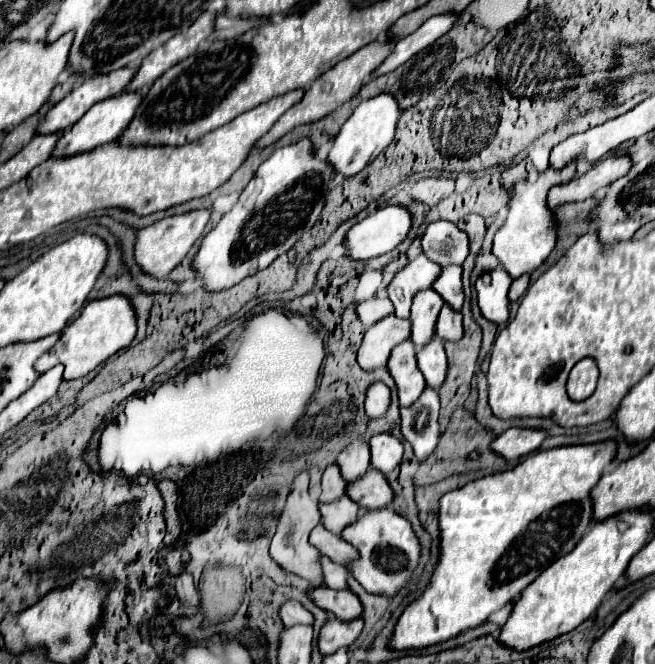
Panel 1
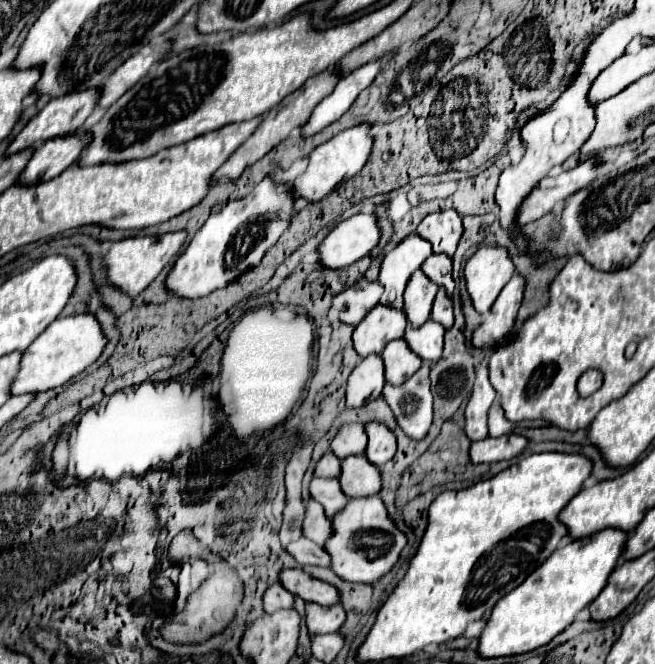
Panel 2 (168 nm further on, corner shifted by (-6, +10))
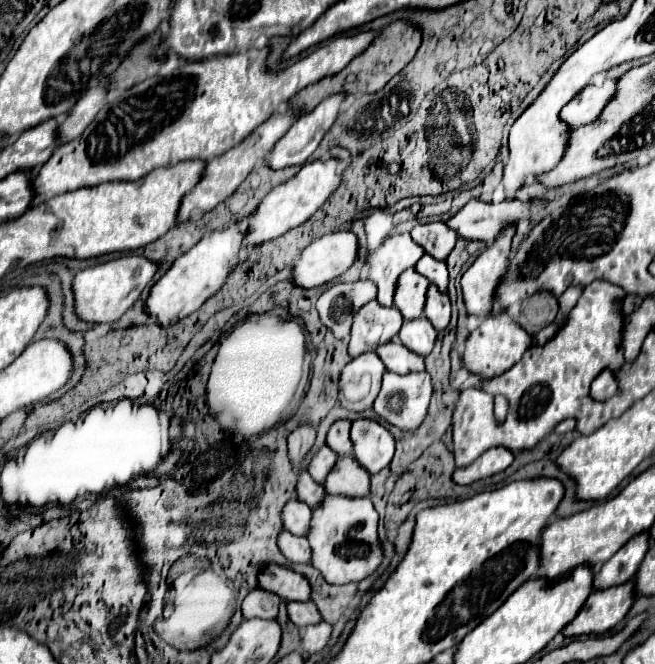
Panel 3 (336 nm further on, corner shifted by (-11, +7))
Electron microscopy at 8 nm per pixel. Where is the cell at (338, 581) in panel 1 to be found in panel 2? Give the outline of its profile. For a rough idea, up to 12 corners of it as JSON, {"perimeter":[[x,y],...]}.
{"perimeter":[[308,538],[290,542],[286,552],[306,566],[330,566],[330,556]]}

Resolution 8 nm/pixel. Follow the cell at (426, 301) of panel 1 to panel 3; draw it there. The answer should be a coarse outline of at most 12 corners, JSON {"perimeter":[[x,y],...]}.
{"perimeter":[[415,269],[399,277],[395,307],[405,319],[425,313],[429,279]]}

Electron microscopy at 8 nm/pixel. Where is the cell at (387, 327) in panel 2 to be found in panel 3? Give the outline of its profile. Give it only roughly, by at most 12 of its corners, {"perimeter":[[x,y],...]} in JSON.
{"perimeter":[[377,301],[359,309],[349,355],[359,357],[397,337],[403,315]]}

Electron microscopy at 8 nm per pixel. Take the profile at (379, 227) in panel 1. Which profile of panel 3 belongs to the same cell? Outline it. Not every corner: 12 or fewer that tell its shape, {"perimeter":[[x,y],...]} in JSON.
{"perimeter":[[353,231],[329,233],[293,261],[305,289],[357,261]]}

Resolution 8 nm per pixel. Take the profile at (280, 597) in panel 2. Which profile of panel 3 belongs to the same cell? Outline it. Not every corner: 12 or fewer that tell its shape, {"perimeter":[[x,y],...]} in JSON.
{"perimeter":[[255,589],[241,609],[245,619],[275,619],[281,605],[279,595]]}

